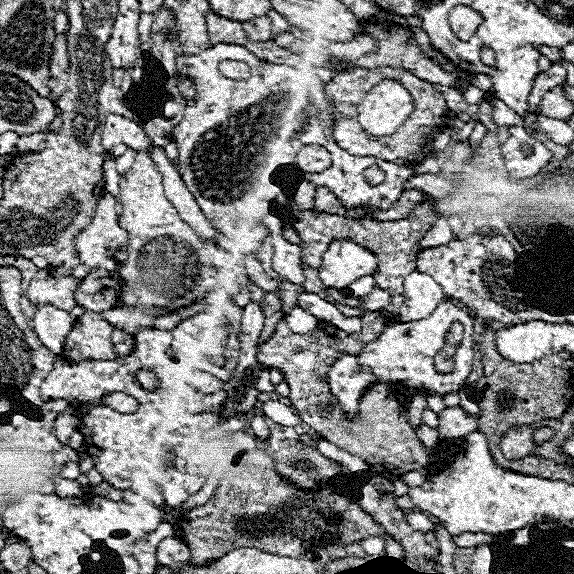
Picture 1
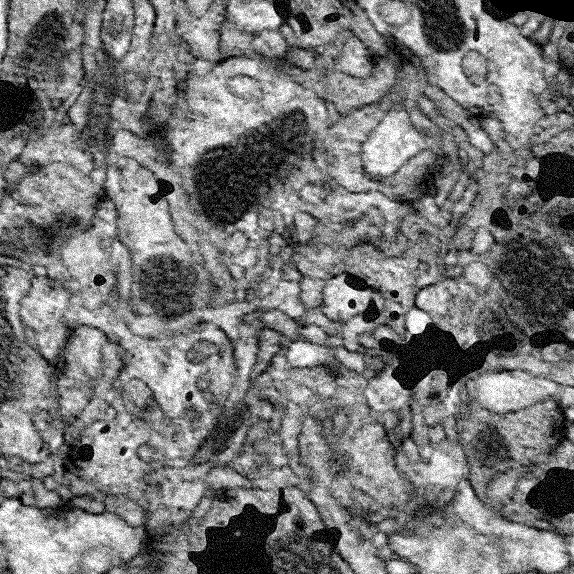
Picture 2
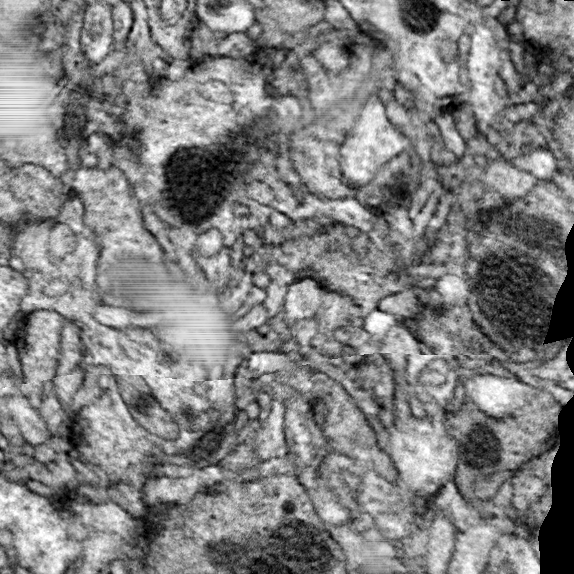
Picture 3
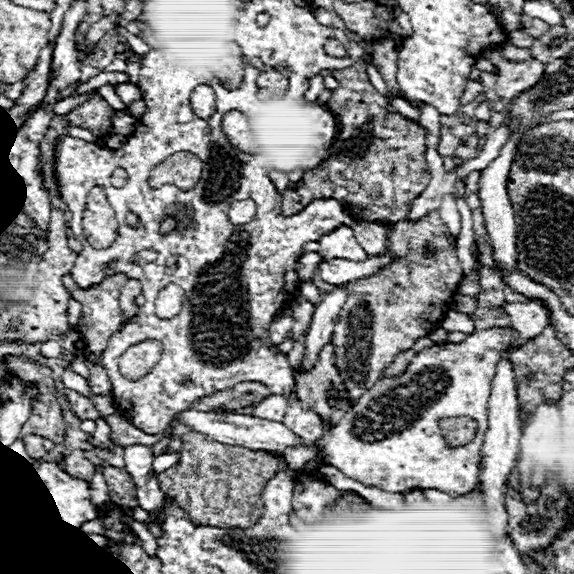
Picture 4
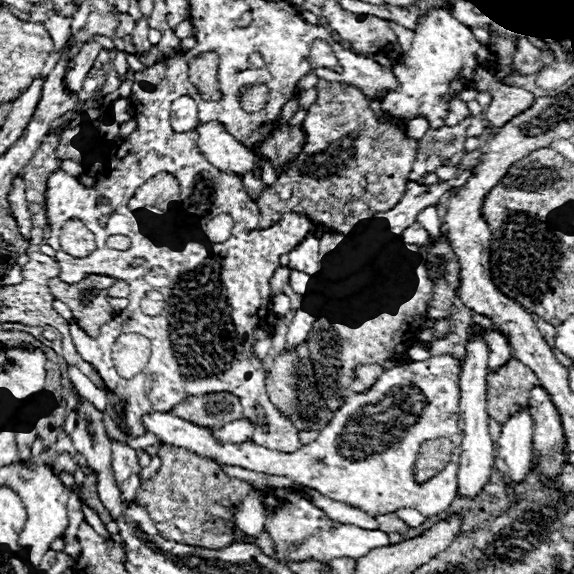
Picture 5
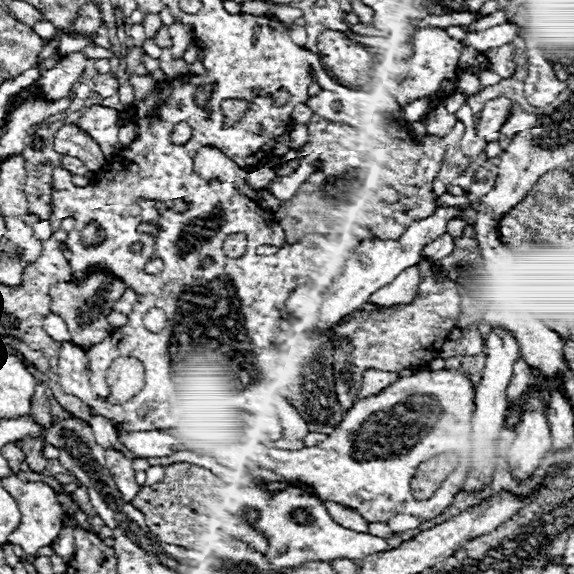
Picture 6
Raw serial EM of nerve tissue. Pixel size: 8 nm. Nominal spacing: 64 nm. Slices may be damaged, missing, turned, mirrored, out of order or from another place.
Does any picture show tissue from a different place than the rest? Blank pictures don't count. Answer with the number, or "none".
none

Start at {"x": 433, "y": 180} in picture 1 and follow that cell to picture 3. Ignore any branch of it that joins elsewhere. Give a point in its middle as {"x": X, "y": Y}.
{"x": 328, "y": 258}

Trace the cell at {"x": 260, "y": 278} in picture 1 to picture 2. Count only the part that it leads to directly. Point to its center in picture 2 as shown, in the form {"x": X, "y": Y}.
{"x": 273, "y": 319}

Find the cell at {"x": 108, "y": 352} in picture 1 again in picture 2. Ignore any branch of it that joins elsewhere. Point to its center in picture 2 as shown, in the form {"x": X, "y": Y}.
{"x": 82, "y": 360}

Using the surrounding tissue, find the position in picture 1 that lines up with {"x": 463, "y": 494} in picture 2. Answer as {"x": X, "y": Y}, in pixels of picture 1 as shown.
{"x": 478, "y": 447}

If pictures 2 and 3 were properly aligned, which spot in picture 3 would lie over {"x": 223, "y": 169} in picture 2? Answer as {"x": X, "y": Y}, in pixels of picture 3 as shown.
{"x": 196, "y": 166}

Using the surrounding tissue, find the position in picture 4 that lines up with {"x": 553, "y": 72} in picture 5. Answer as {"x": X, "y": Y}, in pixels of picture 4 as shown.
{"x": 551, "y": 37}

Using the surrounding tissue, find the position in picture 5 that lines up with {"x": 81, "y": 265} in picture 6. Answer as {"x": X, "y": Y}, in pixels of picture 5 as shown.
{"x": 69, "y": 261}

